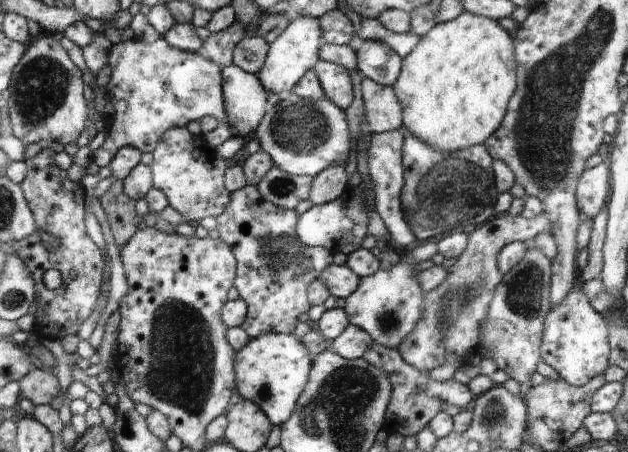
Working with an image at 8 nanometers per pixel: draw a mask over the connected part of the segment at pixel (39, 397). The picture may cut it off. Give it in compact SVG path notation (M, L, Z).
M45 368L32 369L27 377L20 382L21 396L30 399L35 406L50 405L53 399L62 395L57 377L51 371L45 371Z

